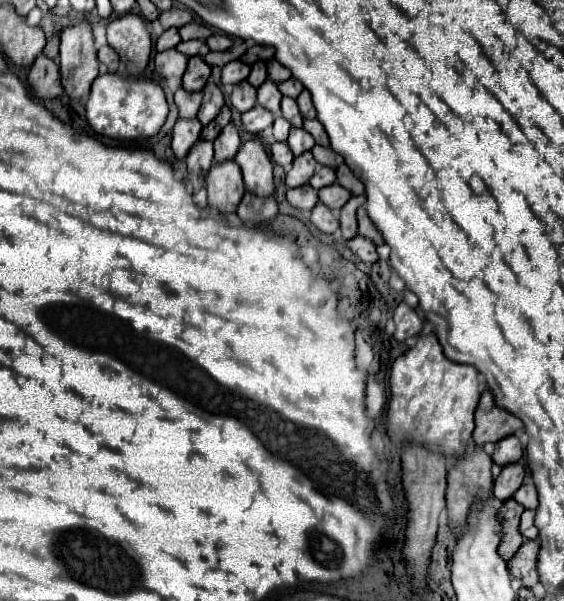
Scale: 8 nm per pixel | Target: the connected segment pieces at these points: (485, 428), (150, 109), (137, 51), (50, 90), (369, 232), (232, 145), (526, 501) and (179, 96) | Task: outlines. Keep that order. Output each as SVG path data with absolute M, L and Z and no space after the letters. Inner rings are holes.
M485 390L481 394L481 402L475 412L475 432L473 432L473 440L477 446L483 446L487 442L497 442L505 436L515 434L521 428L523 422L517 416L495 404L491 390Z
M101 74L95 78L91 86L89 100L85 104L89 126L107 138L115 140L133 140L133 138L149 138L159 132L167 118L167 100L163 88L147 78L123 78L119 74Z
M129 12L113 18L107 26L107 42L121 56L121 60L135 66L129 68L133 76L145 70L151 54L151 34L141 16Z
M43 54L37 56L37 60L33 62L33 66L29 70L29 84L35 90L37 98L43 98L43 100L57 98L63 94L59 66Z
M359 208L357 210L357 220L359 220L359 234L361 236L367 236L371 242L375 242L375 244L383 244L383 236L377 232L377 228L375 228L375 224L371 222L371 218L367 216L367 212L365 212L365 208Z
M229 122L229 124L219 132L219 136L213 140L213 146L215 146L215 162L233 158L235 152L237 152L237 148L239 148L239 144L241 144L239 132L237 132L235 124Z
M527 474L527 478L525 478L525 482L523 482L523 486L515 492L515 496L513 496L521 506L525 506L525 508L537 508L537 504L539 504L539 500L537 500L537 490L535 490L535 484L533 484L533 478L531 478L531 474Z
M183 86L175 92L175 104L179 108L181 118L195 118L197 110L201 106L201 92L187 92Z

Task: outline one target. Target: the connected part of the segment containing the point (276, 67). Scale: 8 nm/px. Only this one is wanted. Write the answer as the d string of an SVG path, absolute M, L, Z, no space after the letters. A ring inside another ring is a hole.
M275 58L273 60L267 60L267 70L269 70L269 78L275 80L277 84L291 78L291 70L287 70L283 64L279 64Z

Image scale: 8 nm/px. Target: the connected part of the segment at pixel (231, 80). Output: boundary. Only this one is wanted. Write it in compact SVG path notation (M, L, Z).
M233 60L227 66L223 66L223 74L221 74L221 82L223 84L237 84L243 82L251 72L251 66L241 62L241 60Z

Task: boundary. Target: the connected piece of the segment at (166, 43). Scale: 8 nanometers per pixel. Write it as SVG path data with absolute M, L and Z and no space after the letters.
M169 28L169 30L165 30L165 32L159 36L155 48L157 48L157 52L163 52L163 50L167 50L167 48L175 48L179 42L181 42L179 30L177 30L177 28Z

